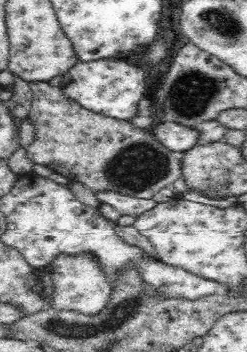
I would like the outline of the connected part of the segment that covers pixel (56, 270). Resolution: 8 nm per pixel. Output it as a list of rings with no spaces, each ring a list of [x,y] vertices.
[[[93,254],[59,255],[48,268],[53,281],[49,307],[59,311],[75,311],[79,315],[95,315],[110,301],[107,275]]]

